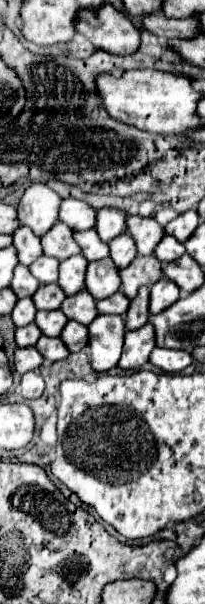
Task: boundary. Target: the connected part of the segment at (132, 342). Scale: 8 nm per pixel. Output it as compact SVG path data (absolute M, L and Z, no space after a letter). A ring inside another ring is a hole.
M146 323L144 327L136 329L136 331L128 331L126 333L126 341L124 341L124 351L122 351L122 359L118 363L118 367L122 369L138 369L144 363L148 363L150 353L154 349L154 327L150 323Z

